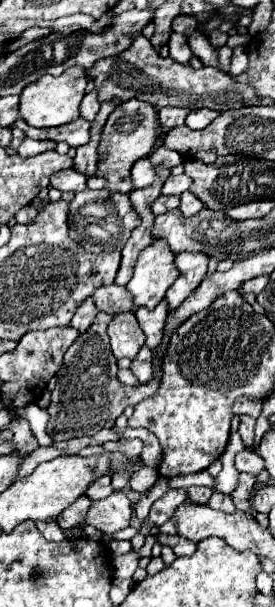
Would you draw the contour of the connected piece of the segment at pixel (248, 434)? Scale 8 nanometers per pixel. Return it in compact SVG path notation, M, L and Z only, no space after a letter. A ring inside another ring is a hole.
M242 416L240 418L240 430L238 432L240 432L242 442L244 442L246 448L250 448L252 442L254 442L254 424L256 424L256 420L250 418L250 416Z

